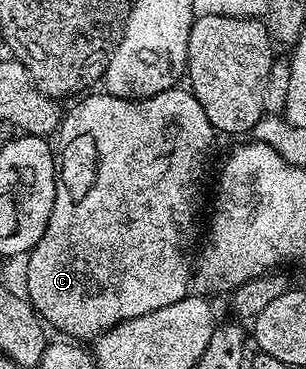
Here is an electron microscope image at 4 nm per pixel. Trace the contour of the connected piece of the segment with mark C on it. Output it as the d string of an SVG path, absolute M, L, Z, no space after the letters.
M174 87L163 91L159 95L151 95L150 97L143 97L140 99L130 99L128 97L112 97L111 94L104 91L98 93L90 92L90 97L82 96L77 106L73 110L66 112L61 118L59 126L59 138L61 137L61 149L59 145L59 168L57 171L57 198L51 207L51 219L47 219L47 227L43 231L43 235L39 239L39 243L34 249L29 250L27 260L29 266L25 269L25 285L29 288L27 292L27 300L34 309L37 310L42 322L54 325L57 329L62 329L64 336L69 339L76 339L81 343L89 343L101 336L101 334L114 329L116 325L121 325L125 321L135 319L139 315L147 315L151 311L159 311L159 307L167 307L171 303L179 303L179 299L183 299L190 292L189 289L189 273L191 277L191 257L189 261L189 248L193 245L193 236L197 233L197 188L201 185L201 152L212 143L215 138L215 130L213 124L207 119L207 115L203 115L203 107L199 107L199 99L195 99L195 95L188 88Z

